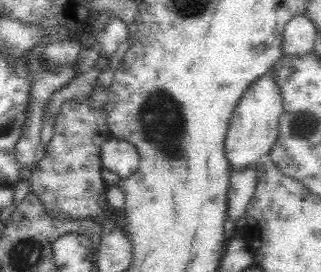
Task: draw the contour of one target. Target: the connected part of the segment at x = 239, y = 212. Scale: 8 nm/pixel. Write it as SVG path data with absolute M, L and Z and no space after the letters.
M255 166L231 172L229 183L227 220L237 222L245 216L248 204L252 201L256 190L257 170Z

